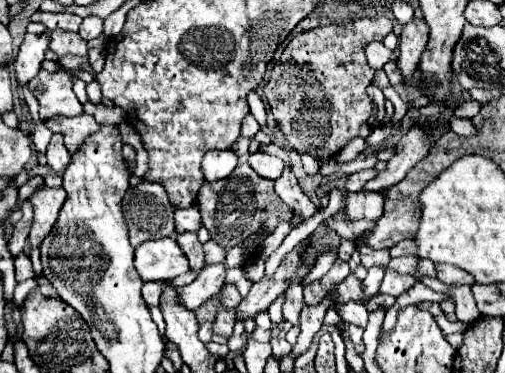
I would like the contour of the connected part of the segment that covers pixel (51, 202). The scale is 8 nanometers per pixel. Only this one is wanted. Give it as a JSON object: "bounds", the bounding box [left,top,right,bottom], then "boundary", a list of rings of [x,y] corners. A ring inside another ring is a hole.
{"bounds":[29,185,65,247],"boundary":[[[41,185],[37,187],[37,191],[29,197],[31,205],[33,205],[33,225],[29,231],[29,243],[31,247],[39,247],[41,241],[45,239],[45,235],[49,235],[55,217],[59,215],[63,203],[65,203],[65,191],[61,187],[47,187]]]}

